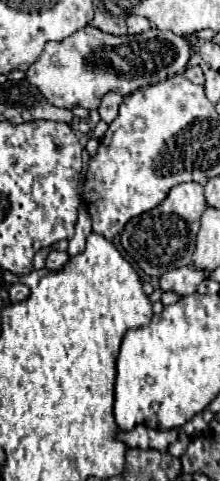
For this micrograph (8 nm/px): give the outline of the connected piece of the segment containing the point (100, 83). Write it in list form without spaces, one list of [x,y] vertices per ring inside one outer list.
[[[87,25],[63,41],[49,41],[43,47],[39,61],[25,71],[25,79],[41,89],[51,105],[67,109],[77,105],[85,109],[97,109],[109,91],[129,95],[139,87],[149,85],[149,81],[183,73],[189,57],[191,49],[187,41],[171,31],[149,29],[139,35],[115,37]]]

